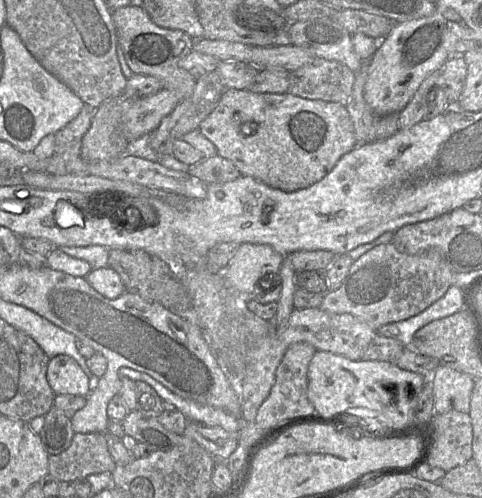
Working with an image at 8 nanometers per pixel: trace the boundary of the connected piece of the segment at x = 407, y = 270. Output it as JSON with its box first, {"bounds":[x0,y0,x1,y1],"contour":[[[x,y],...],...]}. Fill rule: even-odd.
{"bounds":[320,243,453,330],"contour":[[[392,243],[375,246],[353,262],[342,285],[324,294],[320,308],[332,313],[349,313],[377,330],[379,327],[413,317],[445,295],[452,285],[453,270],[436,249],[415,255],[400,252]]]}

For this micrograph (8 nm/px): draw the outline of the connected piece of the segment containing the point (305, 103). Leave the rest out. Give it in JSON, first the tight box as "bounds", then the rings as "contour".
{"bounds":[198,88,358,192],"contour":[[[226,88],[214,110],[200,123],[198,130],[210,140],[217,149],[217,155],[231,161],[243,176],[251,176],[266,185],[285,192],[307,188],[326,176],[346,153],[357,147],[358,142],[350,115],[344,105],[322,100],[310,100],[285,93],[254,93],[246,90]]]}

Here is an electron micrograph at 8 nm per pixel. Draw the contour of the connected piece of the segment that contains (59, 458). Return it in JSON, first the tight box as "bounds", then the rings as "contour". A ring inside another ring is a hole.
{"bounds":[48,433,117,482],"contour":[[[75,433],[68,449],[48,458],[48,473],[60,482],[76,482],[92,474],[110,472],[117,466],[109,453],[105,433]]]}

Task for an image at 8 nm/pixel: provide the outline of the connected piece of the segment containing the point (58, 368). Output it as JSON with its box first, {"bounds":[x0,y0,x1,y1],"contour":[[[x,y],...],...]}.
{"bounds":[47,354,93,398],"contour":[[[64,354],[49,360],[47,380],[55,395],[67,394],[87,398],[93,388],[93,383],[78,362]]]}

